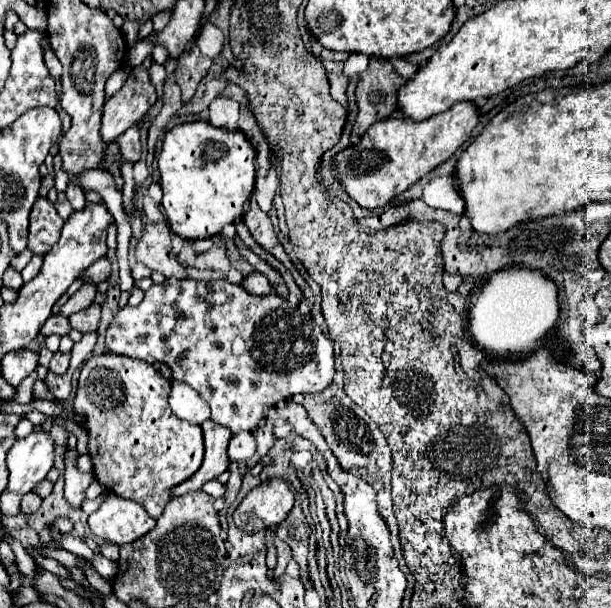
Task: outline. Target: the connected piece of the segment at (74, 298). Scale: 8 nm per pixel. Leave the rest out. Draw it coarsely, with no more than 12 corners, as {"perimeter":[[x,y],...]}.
{"perimeter":[[83,285],[59,309],[69,317],[93,303],[97,287]]}

